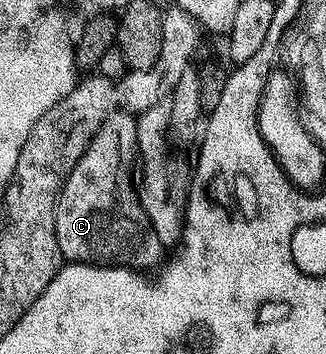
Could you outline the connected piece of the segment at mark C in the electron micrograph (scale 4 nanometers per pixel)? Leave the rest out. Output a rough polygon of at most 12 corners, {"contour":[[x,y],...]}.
{"contour":[[116,108],[62,184],[68,262],[150,268],[166,247],[134,189]]}

